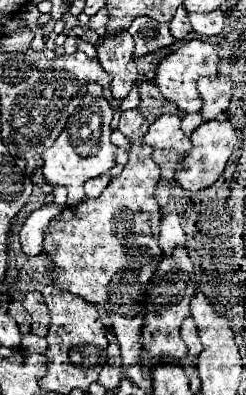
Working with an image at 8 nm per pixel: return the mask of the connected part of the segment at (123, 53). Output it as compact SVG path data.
M127 31L115 37L105 37L97 47L97 53L101 67L111 75L111 107L119 109L139 79L139 69L133 61L133 37Z

